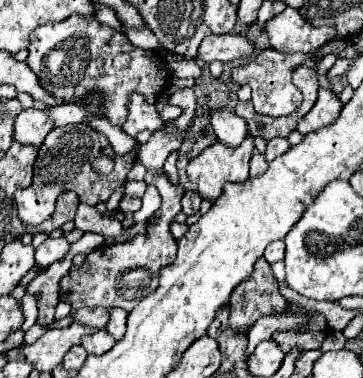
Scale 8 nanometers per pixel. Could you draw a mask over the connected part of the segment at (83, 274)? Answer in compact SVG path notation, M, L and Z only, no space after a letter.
M147 171L144 181L155 184L161 194L161 208L147 220L147 232L137 234L123 244L103 244L91 254L83 266L71 266L69 276L61 280L61 300L69 302L73 308L81 306L103 306L103 308L123 308L131 312L147 294L151 294L159 284L159 270L169 264L177 254L177 240L169 232L173 218L181 212L181 192L183 186L173 186L165 174L151 174Z

